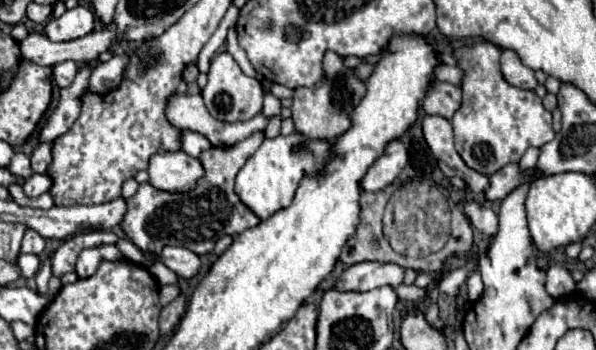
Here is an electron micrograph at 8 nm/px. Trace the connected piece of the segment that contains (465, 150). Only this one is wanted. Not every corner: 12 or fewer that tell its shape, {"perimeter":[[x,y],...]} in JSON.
{"perimeter":[[500,47],[456,49],[452,117],[470,169],[494,175],[554,139],[534,91],[500,73]]}

